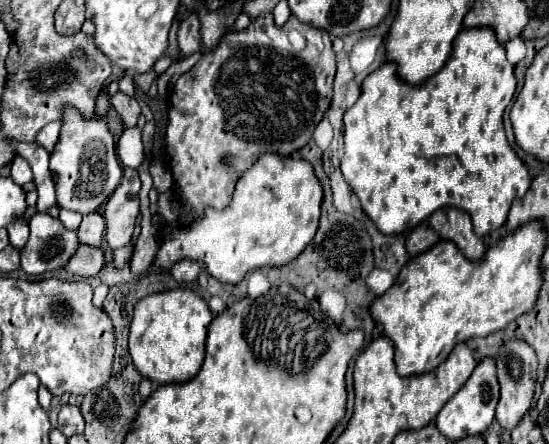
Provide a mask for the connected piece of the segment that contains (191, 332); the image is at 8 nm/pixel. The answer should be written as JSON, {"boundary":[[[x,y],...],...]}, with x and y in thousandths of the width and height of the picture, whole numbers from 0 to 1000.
{"boundary":[[[313,651],[255,673],[237,736],[237,800],[255,845],[288,867],[350,854],[372,813],[383,723],[386,700],[375,678],[346,651]]]}

